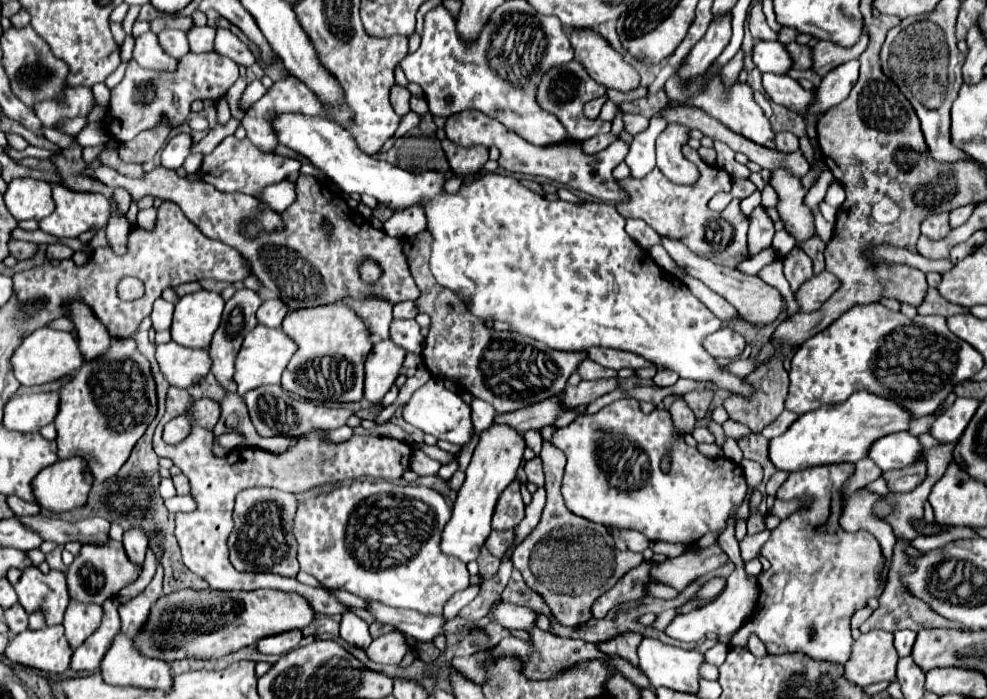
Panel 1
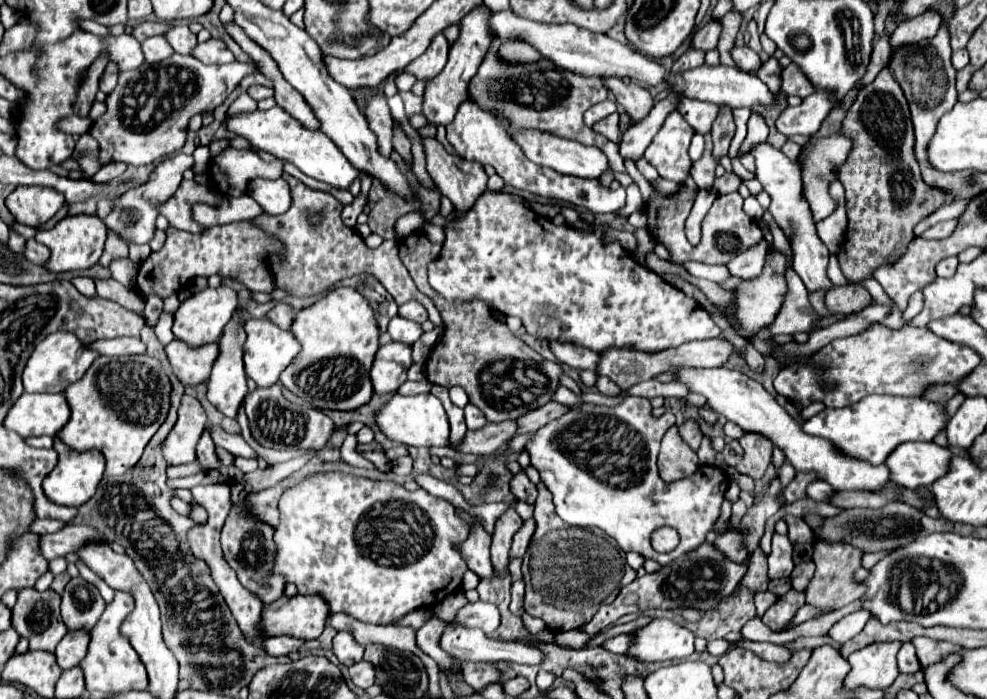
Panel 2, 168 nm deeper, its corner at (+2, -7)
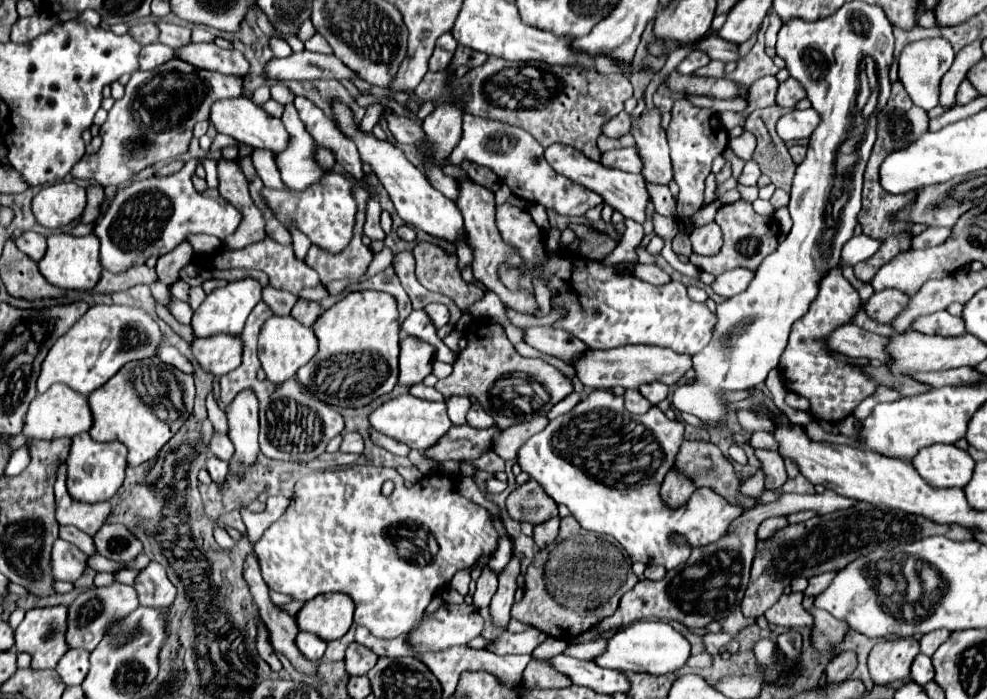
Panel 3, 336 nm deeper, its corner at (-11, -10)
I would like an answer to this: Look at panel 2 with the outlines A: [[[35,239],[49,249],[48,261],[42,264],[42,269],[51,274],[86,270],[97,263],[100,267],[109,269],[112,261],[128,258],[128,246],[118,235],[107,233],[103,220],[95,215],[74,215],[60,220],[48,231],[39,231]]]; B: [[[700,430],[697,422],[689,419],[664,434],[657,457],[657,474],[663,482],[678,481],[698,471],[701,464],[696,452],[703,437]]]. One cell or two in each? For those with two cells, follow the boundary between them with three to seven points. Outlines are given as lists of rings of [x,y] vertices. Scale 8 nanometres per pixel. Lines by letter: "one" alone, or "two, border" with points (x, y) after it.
A: two, border (107, 233), (103, 250), (99, 255), (97, 263)
B: two, border (678, 427), (677, 431), (681, 439), (695, 452)

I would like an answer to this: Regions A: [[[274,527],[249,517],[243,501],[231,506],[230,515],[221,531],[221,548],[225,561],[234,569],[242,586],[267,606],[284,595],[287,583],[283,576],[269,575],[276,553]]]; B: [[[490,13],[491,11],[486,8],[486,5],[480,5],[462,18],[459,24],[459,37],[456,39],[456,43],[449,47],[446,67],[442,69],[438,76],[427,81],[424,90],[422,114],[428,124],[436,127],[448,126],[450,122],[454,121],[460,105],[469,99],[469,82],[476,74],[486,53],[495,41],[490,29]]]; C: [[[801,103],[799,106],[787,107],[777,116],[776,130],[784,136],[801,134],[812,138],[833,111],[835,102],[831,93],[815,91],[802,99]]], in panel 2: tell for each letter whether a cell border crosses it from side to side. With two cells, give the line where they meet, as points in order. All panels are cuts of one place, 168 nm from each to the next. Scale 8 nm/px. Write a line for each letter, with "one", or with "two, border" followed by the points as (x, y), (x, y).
A: one
B: one
C: one

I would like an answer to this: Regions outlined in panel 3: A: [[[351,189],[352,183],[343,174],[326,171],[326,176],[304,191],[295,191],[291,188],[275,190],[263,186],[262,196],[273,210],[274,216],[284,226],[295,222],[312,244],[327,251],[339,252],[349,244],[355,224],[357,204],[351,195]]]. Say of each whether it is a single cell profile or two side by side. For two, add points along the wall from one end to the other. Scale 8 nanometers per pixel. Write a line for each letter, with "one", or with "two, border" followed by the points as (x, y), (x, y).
A: one

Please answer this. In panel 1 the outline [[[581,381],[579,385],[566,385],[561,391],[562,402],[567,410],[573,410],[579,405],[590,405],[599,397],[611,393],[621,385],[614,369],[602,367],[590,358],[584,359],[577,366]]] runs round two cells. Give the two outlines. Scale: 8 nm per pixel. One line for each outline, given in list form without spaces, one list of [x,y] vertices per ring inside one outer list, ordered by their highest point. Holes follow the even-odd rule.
[[[586,358],[579,363],[577,372],[581,380],[600,380],[617,376],[617,372],[614,369],[602,367],[596,362],[591,362],[590,358]]]
[[[618,376],[600,380],[581,380],[579,385],[566,385],[561,391],[562,402],[567,410],[573,410],[579,405],[590,405],[599,397],[611,393],[620,386]]]

